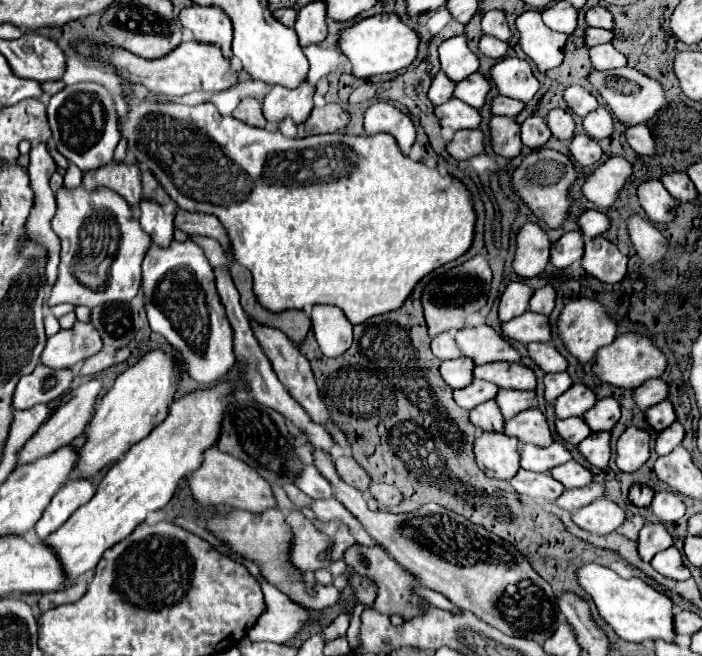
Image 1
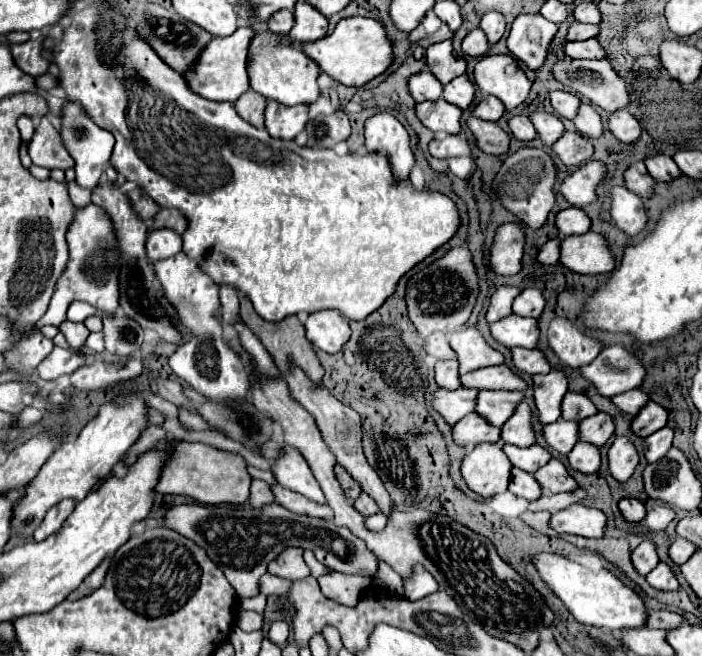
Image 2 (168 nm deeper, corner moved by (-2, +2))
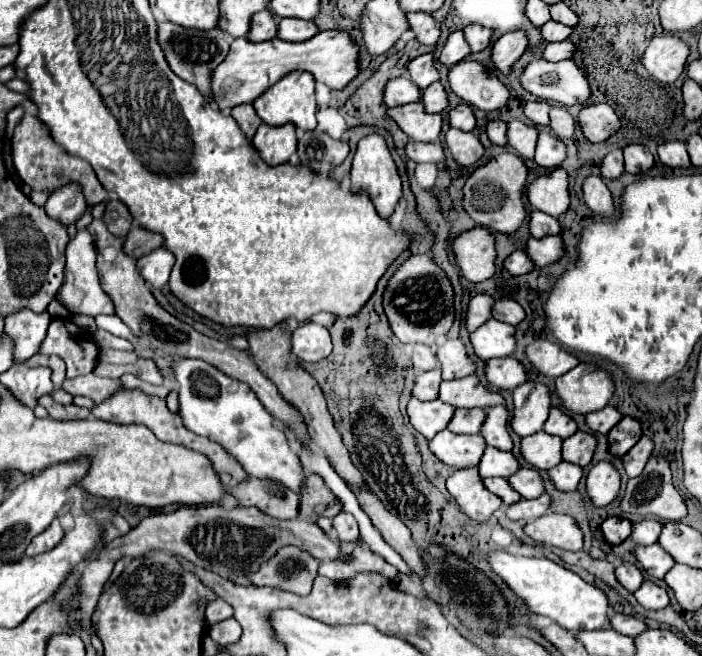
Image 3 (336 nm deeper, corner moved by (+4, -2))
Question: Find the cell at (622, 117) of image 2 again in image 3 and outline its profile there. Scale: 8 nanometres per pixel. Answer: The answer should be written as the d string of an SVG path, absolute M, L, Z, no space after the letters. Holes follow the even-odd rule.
M586 104L578 112L578 126L586 140L604 142L620 128L620 120L608 104Z

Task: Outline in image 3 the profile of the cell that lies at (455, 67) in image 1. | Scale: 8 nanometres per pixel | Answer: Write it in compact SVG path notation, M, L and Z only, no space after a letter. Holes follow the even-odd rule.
M422 54L414 60L410 60L408 62L408 72L410 72L412 82L422 90L428 88L428 84L440 80L438 70L434 68L434 56L432 54Z

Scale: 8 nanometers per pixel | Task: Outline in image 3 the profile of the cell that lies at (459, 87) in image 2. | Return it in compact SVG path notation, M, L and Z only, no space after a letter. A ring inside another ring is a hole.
M432 82L426 90L422 90L420 102L424 106L426 112L434 114L434 112L442 112L448 106L448 98L444 92L444 86L440 82Z

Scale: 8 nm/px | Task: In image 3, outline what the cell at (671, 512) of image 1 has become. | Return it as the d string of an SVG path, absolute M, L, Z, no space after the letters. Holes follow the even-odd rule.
M644 518L640 522L636 522L632 526L632 534L630 538L636 542L636 544L642 544L642 546L650 546L658 540L660 536L660 530L662 530L662 524L654 518Z

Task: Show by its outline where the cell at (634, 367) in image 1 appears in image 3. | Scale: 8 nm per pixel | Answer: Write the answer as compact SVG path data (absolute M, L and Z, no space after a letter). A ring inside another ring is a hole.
M578 364L556 378L556 394L562 400L562 408L570 414L588 414L604 408L612 392L612 376L594 364Z

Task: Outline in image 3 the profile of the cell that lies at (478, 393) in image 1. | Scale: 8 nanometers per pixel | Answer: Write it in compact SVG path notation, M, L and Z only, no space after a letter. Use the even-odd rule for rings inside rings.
M410 398L406 406L410 424L426 438L432 440L440 430L444 430L454 414L454 408L448 404L442 404L440 400L432 402L420 402L416 398Z

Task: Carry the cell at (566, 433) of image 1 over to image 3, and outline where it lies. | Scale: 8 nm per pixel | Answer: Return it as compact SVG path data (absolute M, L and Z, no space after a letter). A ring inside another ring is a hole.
M542 430L542 432L522 438L520 454L532 468L550 470L562 462L560 446L562 446L562 440L558 436L550 436Z

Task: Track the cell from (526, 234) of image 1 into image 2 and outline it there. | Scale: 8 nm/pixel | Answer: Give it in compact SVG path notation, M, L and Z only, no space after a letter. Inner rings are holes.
M502 224L496 232L494 246L490 250L490 266L496 274L512 276L522 270L522 258L526 250L526 234L520 224Z

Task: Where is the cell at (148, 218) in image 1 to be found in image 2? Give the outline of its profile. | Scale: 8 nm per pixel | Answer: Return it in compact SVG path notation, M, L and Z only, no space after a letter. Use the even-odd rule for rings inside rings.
M154 228L154 232L148 232L146 252L152 262L174 256L180 250L182 250L182 236L170 232L170 228Z

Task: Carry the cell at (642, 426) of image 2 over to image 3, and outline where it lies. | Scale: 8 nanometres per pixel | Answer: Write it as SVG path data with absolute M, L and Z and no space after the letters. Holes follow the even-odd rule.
M626 416L608 434L608 450L614 456L624 456L642 436L640 422Z

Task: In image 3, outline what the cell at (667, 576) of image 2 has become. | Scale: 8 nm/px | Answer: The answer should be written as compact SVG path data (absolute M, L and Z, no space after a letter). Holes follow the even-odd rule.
M644 582L636 592L634 592L638 604L646 610L662 610L668 606L668 594L662 586L654 582Z

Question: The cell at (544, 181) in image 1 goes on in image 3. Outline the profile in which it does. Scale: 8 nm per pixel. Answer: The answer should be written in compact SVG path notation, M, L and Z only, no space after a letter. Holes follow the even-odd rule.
M504 152L488 160L486 164L480 164L466 180L462 192L462 208L468 212L468 216L484 228L490 228L492 232L506 232L514 234L520 226L528 222L528 210L524 208L524 188L526 188L528 168L524 166L524 160L516 154Z

